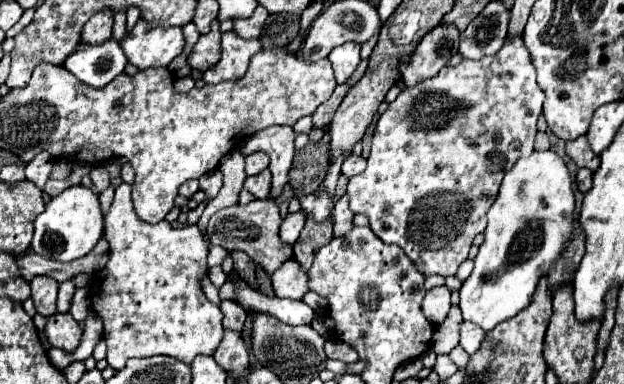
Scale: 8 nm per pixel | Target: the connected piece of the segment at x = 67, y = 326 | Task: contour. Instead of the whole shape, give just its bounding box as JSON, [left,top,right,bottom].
[46,314,82,352]

